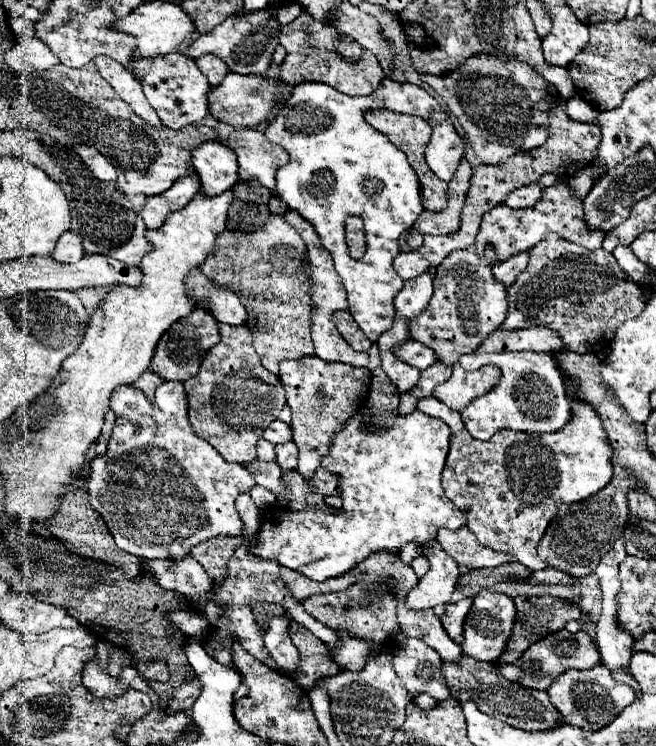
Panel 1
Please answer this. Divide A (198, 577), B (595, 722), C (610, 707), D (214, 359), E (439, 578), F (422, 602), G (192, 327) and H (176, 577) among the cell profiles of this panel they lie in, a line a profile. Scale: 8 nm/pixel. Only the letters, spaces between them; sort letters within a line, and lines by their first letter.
A H
B C
D
E F
G

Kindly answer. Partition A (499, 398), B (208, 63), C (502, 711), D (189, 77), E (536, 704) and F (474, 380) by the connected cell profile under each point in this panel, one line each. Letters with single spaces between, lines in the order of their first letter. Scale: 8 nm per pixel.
A
B
C E
D
F

